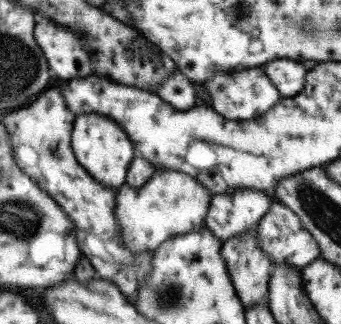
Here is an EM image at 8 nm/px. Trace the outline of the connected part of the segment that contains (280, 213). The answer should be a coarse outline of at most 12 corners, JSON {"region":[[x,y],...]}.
{"region":[[272,203],[257,222],[271,264],[296,270],[320,258],[296,214]]}

